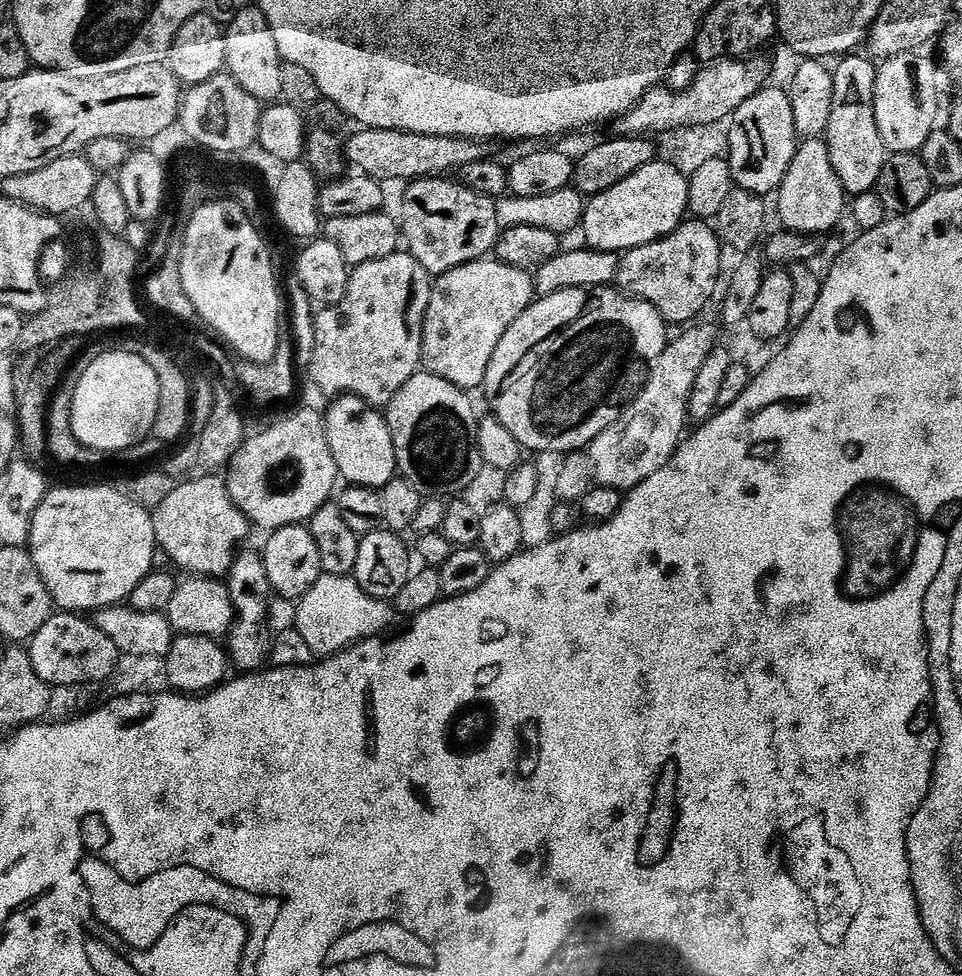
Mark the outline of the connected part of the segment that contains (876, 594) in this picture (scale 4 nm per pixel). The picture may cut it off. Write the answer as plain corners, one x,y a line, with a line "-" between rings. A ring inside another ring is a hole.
860,480
860,484
852,484
852,488
836,500
836,508
832,508
832,536
836,536
836,544
840,544
840,568
836,568
832,592
836,592
844,604
876,604
876,600
892,596
892,592
912,576
916,556
920,556
920,540
924,540
924,520
920,520
920,508
912,504
912,496
900,492
896,484
888,484
888,480

